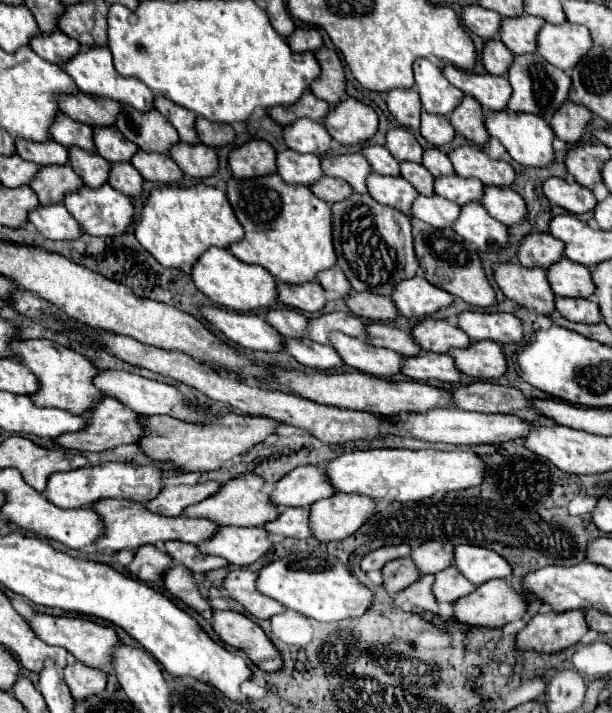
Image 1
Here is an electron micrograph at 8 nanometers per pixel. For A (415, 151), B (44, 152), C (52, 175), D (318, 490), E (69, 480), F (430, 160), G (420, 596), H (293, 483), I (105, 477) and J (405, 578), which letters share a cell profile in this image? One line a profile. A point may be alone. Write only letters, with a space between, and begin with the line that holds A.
A
B
C
D H
E I
F
G
J

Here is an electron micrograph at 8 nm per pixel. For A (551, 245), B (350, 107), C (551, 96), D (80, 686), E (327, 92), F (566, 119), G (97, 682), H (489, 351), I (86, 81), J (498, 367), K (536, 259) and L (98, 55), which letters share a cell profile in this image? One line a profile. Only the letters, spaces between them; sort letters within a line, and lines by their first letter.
A K
B
C
D G
E
F
H J
I L

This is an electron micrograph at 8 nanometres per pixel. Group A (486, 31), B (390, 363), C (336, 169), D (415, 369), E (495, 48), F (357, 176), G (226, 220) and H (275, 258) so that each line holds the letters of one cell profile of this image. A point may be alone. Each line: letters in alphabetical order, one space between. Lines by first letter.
A
B
C F
D
E
G
H

